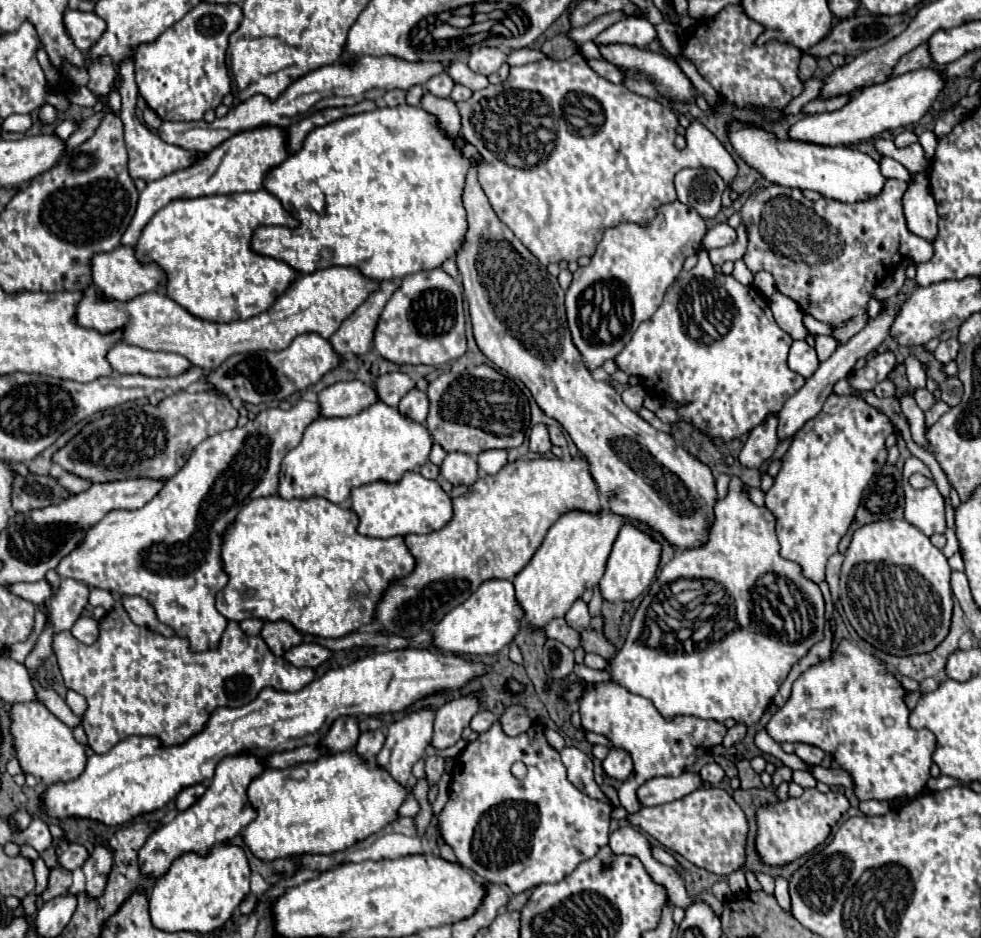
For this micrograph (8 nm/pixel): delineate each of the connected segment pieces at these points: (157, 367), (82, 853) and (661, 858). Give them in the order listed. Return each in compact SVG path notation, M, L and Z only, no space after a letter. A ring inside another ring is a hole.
M117 342L107 352L107 362L117 374L143 374L151 378L177 376L191 366L191 362L179 354L143 350L125 342Z
M67 844L67 846L61 850L57 862L59 862L65 870L75 870L75 868L81 868L81 866L83 866L83 862L87 860L87 856L89 856L89 852L87 852L81 844Z
M651 846L651 852L653 852L653 858L655 858L657 862L661 862L661 864L665 864L665 866L679 868L679 864L675 862L675 858L673 858L667 850L663 850L663 848L659 848L659 846Z

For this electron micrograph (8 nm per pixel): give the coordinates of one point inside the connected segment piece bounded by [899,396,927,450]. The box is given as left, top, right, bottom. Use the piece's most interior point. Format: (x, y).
(914, 414)

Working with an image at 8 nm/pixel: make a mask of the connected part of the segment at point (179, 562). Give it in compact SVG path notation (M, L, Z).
M301 398L289 410L267 408L249 420L243 428L225 430L207 438L191 454L179 474L167 480L163 490L151 502L139 510L113 510L91 530L87 530L83 542L79 542L79 546L71 550L63 562L59 562L55 568L57 574L61 578L75 578L77 582L83 582L91 588L117 592L121 596L141 596L153 604L159 622L171 626L177 636L189 640L193 652L217 648L227 626L227 618L215 610L215 594L227 584L227 574L223 572L219 554L221 536L237 516L239 508L249 502L249 498L277 494L279 466L285 454L301 442L303 430L319 416L319 402Z

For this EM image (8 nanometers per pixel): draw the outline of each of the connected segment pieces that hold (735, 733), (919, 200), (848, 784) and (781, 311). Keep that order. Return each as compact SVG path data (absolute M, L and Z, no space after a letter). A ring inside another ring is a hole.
M735 724L733 728L727 730L727 736L723 738L723 744L725 744L725 746L733 746L735 742L743 740L745 734L747 734L747 726L743 726L743 724Z
M925 172L913 174L913 184L909 184L905 196L903 196L903 208L905 208L905 218L907 218L907 228L921 236L927 242L935 242L937 238L937 224L939 224L939 214L935 206L935 198L929 188L929 178Z
M813 766L813 772L811 772L817 780L825 782L827 786L843 786L843 788L849 788L853 790L855 788L855 782L853 778L843 770L843 768L823 768L823 766Z
M775 292L769 298L771 311L777 324L793 338L793 340L807 340L809 336L813 336L807 326L803 324L803 311L798 307L791 298L783 296L781 292Z

